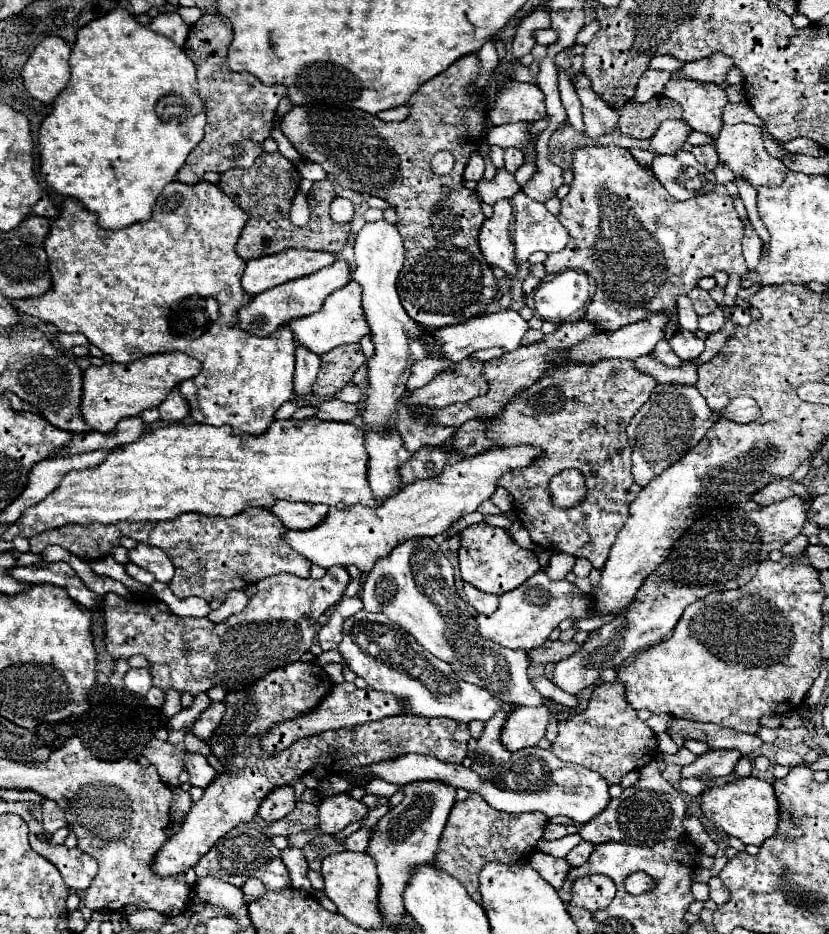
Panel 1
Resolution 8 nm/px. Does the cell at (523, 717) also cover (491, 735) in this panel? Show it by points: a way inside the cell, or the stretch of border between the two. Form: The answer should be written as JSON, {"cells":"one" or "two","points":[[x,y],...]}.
{"cells":"two","points":[[512,753],[505,749],[505,746],[502,744],[501,729],[505,726],[505,721],[509,718],[509,715],[516,708]]}

